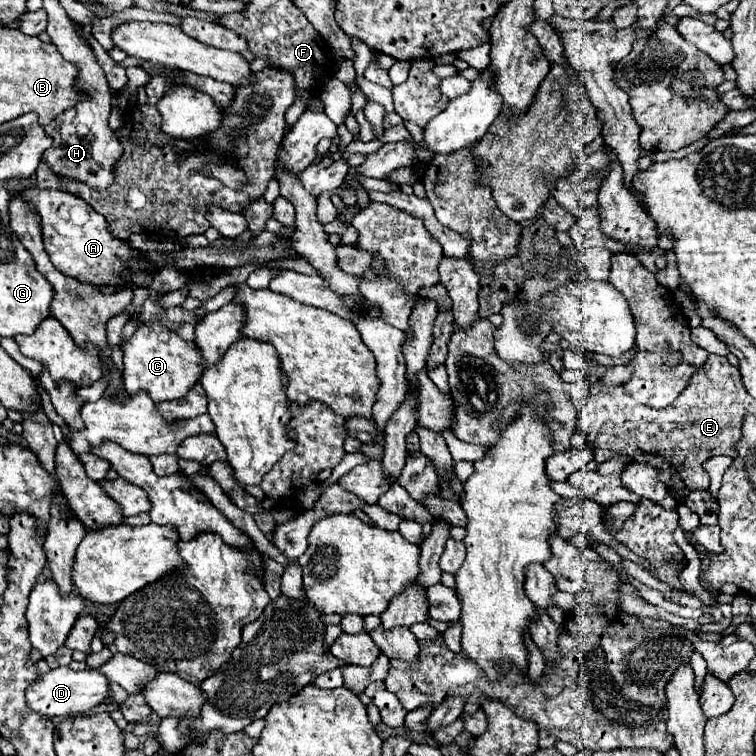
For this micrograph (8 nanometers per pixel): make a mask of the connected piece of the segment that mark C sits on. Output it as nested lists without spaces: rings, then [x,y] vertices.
[[[141,326],[129,340],[121,342],[119,348],[123,352],[125,390],[129,394],[147,392],[155,402],[185,396],[203,372],[201,356],[197,354],[193,342],[185,342],[175,332],[171,334],[161,326]]]

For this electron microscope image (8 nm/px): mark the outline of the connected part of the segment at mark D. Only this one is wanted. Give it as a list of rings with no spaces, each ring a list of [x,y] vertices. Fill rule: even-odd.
[[[67,666],[53,668],[45,676],[39,676],[31,682],[27,688],[27,706],[37,712],[43,718],[55,718],[55,716],[71,716],[77,712],[85,712],[97,704],[101,704],[105,698],[109,698],[109,680],[95,672],[95,670],[83,670],[75,672]]]

